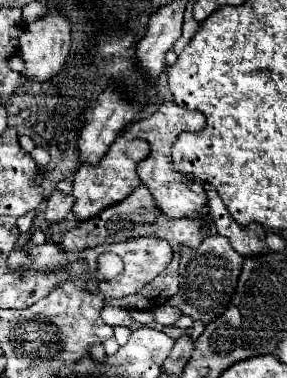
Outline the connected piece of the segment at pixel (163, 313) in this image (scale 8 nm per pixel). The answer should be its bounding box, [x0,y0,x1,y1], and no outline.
[151,305,181,325]

